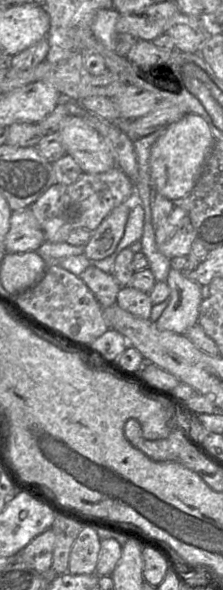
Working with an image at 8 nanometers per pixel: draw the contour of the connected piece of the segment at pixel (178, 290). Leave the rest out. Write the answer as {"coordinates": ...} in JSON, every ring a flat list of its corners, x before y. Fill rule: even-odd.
{"coordinates":[[171,268,167,277,170,288,169,304,155,322,161,331,184,334,198,322,200,304,205,288,185,278,181,271]]}

